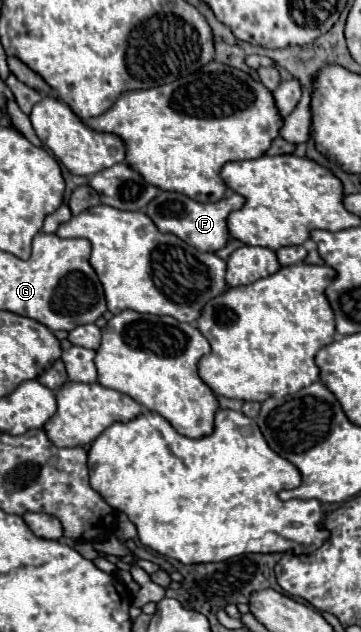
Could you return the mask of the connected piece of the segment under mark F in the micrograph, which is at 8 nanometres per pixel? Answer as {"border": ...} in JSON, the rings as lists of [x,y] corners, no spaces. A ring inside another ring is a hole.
{"border":[[[158,190],[158,194],[154,196],[154,202],[150,202],[150,206],[146,206],[144,214],[158,226],[158,230],[174,234],[178,238],[182,238],[186,244],[202,250],[202,252],[216,252],[220,248],[224,248],[226,240],[228,240],[228,230],[226,230],[226,216],[232,210],[242,208],[244,198],[240,194],[226,194],[222,200],[218,202],[196,202],[190,200],[184,194],[178,192],[164,192]]]}

